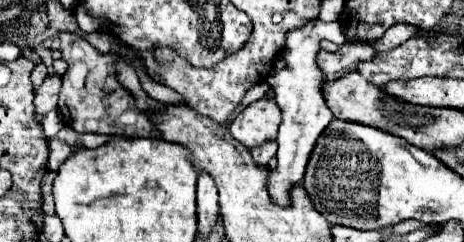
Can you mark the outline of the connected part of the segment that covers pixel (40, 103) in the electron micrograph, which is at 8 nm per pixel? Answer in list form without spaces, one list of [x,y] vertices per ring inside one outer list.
[[[51,74],[35,90],[35,108],[37,108],[39,116],[45,114],[45,112],[49,112],[49,110],[53,110],[53,108],[57,108],[59,88],[61,88],[61,76],[59,74]]]

